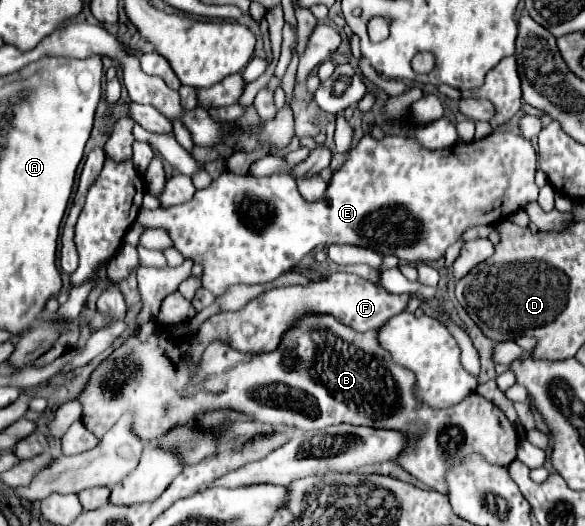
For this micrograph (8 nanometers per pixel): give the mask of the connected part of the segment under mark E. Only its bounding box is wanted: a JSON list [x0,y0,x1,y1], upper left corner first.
[136,133,538,295]

